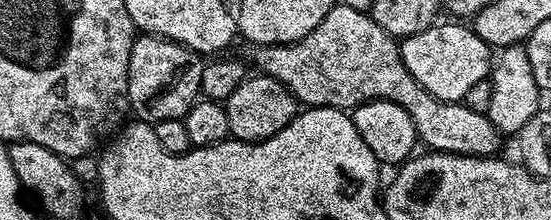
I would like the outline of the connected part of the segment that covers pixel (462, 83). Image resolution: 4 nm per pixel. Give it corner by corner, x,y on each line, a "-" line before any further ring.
435,23
429,29
422,30
411,37
403,37
400,41
404,67
436,99
441,101
465,102
468,90
481,81
487,80
492,68
492,49
474,33
473,28
462,23
442,25

